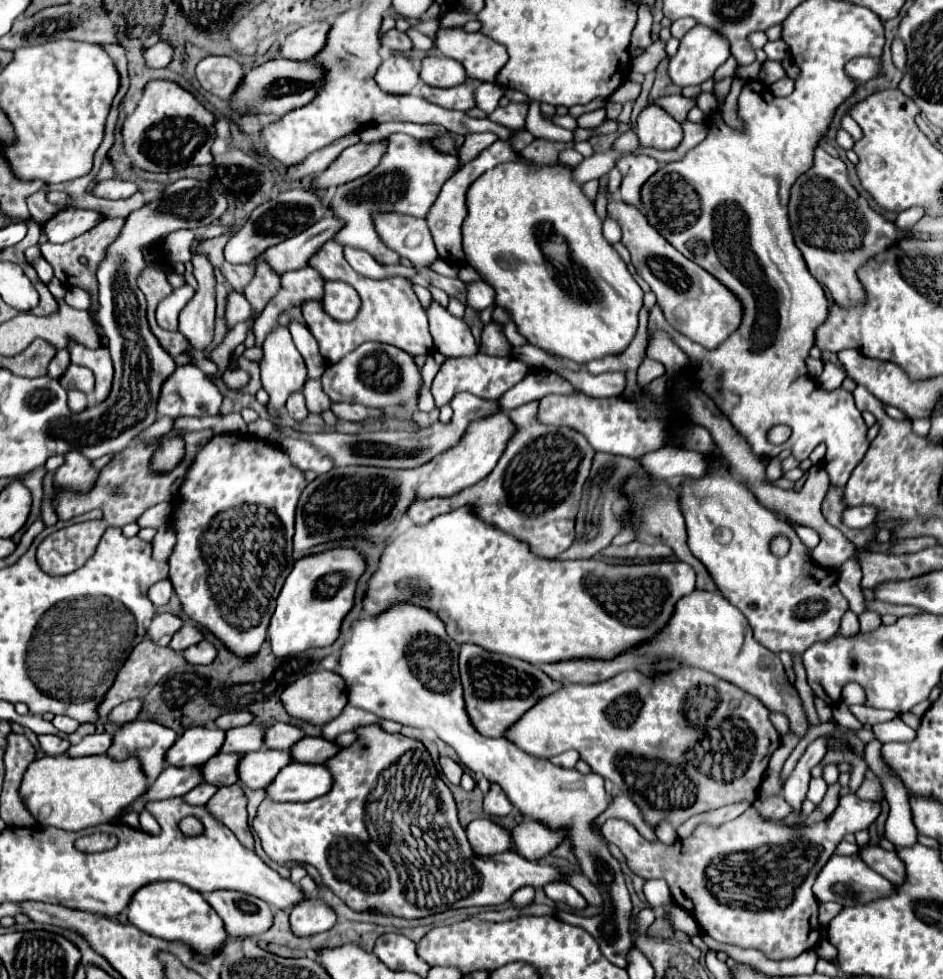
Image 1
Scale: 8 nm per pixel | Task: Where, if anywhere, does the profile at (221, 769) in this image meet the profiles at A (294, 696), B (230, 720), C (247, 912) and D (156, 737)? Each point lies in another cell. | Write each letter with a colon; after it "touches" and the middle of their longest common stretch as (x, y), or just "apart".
A: apart
B: apart
C: apart
D: apart

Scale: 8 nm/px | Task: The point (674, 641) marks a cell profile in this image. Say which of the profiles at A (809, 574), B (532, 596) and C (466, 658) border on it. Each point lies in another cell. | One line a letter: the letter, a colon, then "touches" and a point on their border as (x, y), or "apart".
A: touches (748, 622)
B: touches (625, 648)
C: touches (550, 676)

